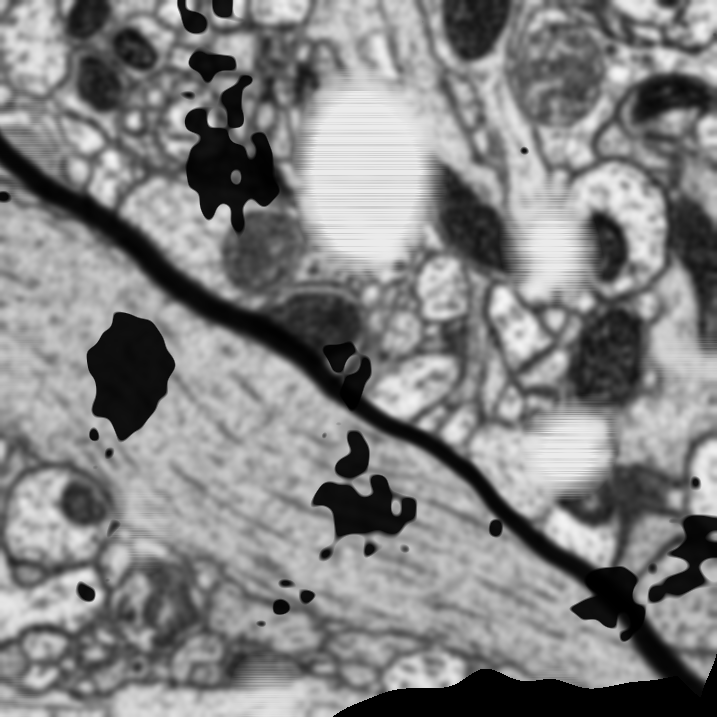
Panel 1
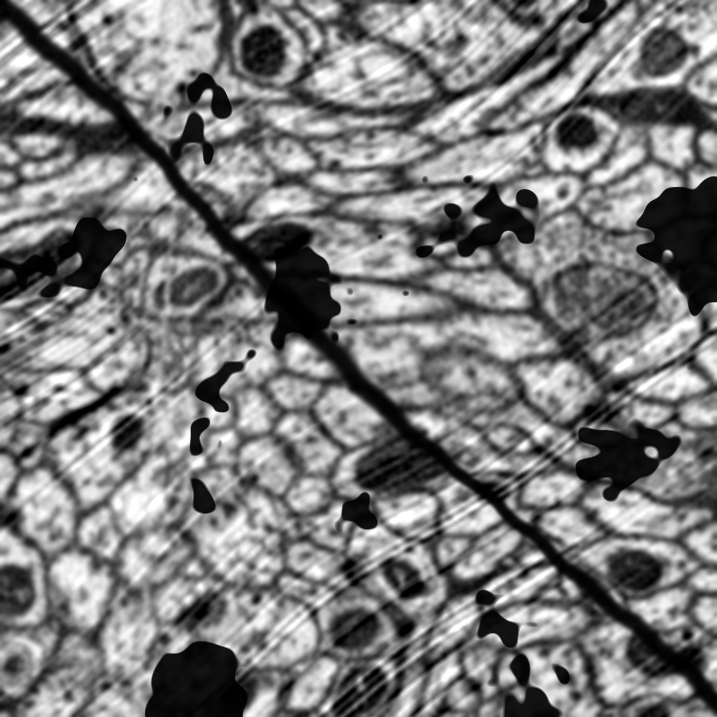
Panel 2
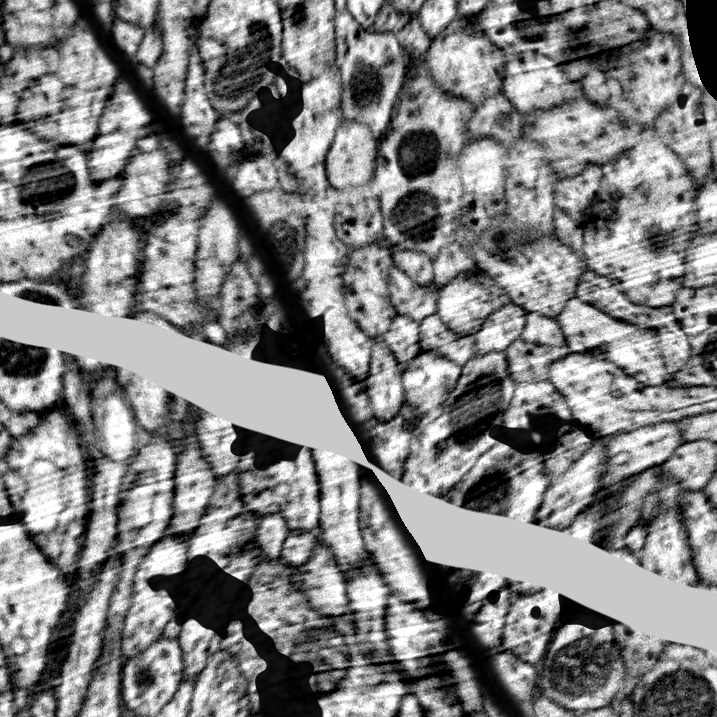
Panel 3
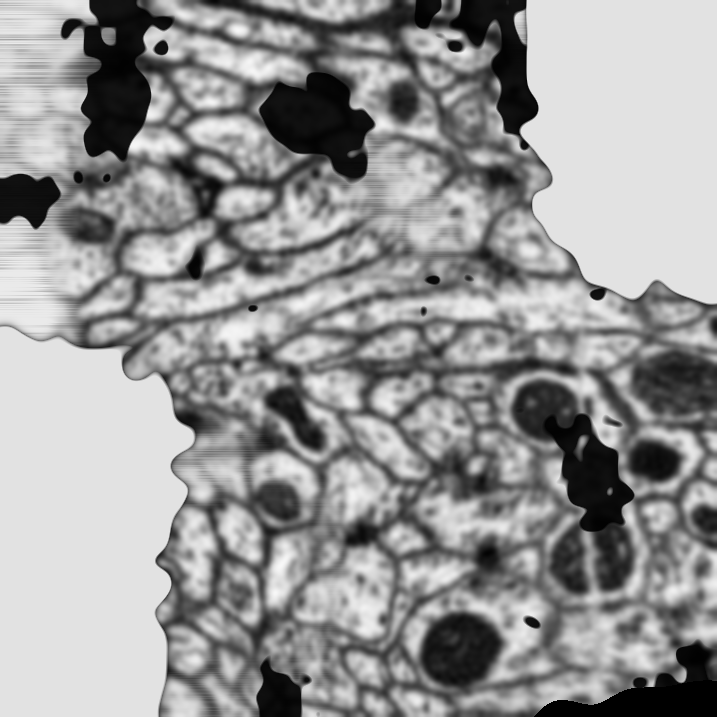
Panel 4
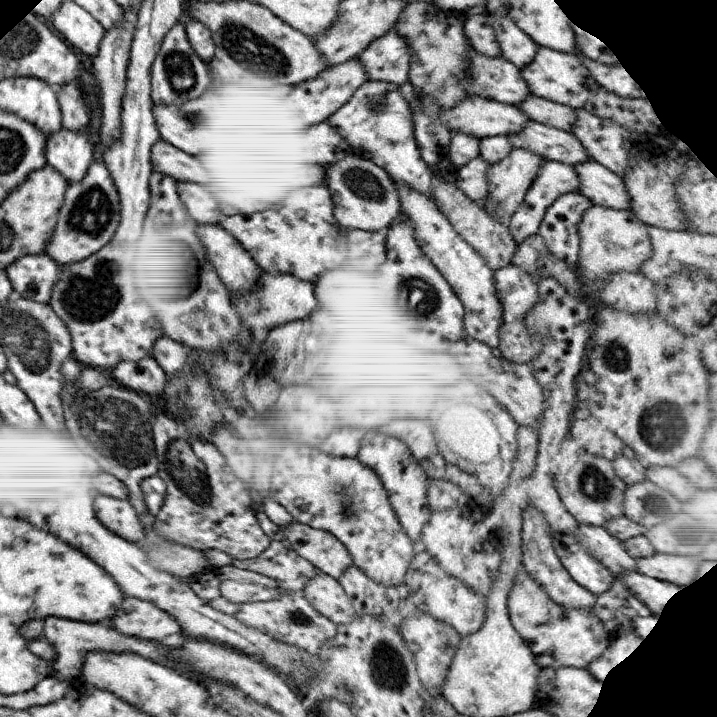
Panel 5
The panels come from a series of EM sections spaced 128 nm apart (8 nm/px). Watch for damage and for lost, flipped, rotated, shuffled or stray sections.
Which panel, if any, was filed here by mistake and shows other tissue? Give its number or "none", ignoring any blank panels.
1

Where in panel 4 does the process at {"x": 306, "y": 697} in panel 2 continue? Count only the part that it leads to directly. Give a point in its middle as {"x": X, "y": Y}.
{"x": 370, "y": 671}

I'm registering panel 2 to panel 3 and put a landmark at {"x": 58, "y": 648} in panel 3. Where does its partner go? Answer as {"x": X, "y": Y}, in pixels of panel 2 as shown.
{"x": 530, "y": 56}

